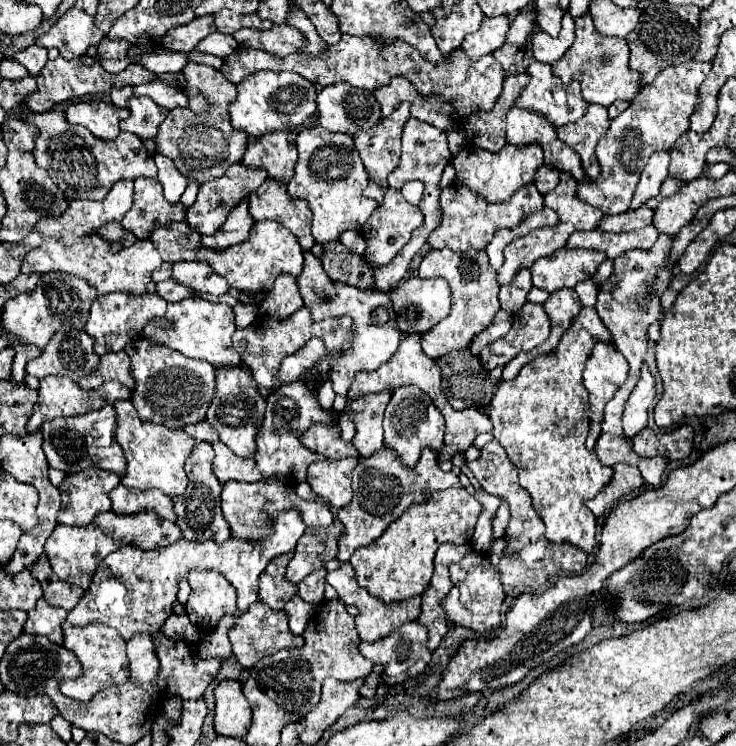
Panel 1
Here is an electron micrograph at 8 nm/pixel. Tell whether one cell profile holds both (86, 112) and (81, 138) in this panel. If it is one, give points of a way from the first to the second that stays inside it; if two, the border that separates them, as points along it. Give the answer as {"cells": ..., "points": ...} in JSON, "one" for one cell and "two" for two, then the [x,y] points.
{"cells":"two","points":[[63,113],[69,124],[81,125],[89,129],[100,139],[111,141],[116,139],[121,131]]}

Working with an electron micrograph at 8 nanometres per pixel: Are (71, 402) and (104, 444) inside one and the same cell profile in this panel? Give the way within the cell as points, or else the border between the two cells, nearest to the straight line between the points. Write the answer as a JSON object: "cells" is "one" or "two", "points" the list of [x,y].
{"cells":"two","points":[[40,430],[40,427],[46,421],[51,421],[58,417],[83,415],[84,413],[101,409],[106,405],[113,405]]}

